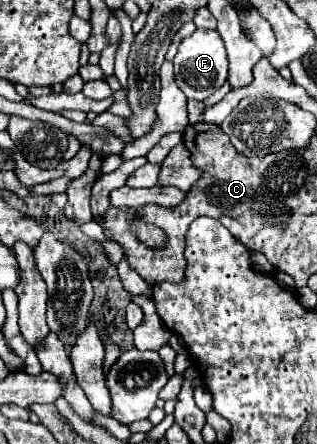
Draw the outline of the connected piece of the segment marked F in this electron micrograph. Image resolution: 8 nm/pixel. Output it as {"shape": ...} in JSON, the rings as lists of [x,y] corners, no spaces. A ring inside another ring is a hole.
{"shape":[[[197,28],[191,36],[183,38],[177,56],[173,58],[173,64],[175,64],[177,86],[183,90],[187,98],[205,100],[227,80],[227,54],[217,30]]]}

